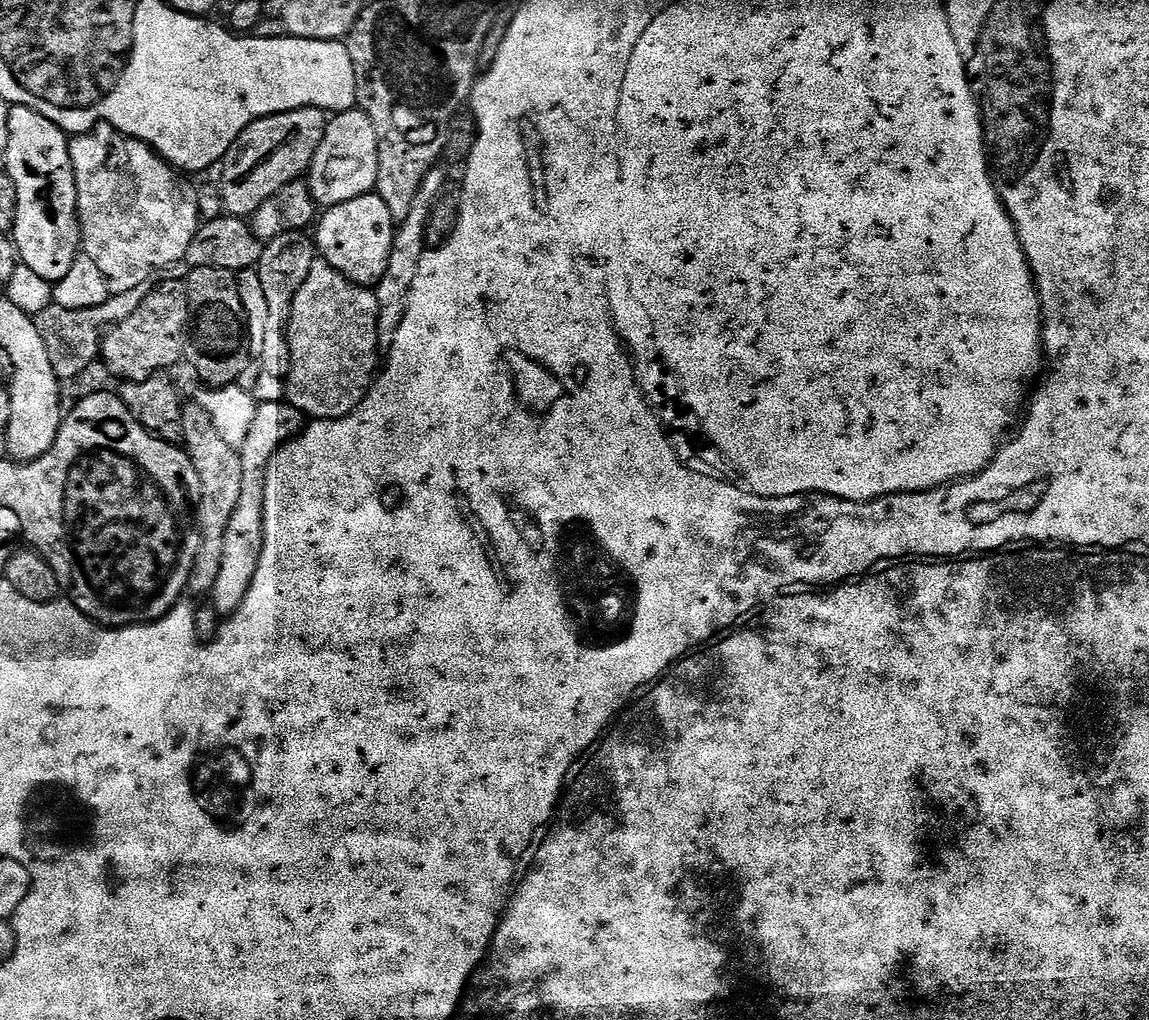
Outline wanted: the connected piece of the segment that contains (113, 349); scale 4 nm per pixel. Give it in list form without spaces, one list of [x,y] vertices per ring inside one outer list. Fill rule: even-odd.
[[[161,279],[150,294],[150,298],[146,298],[146,302],[142,302],[142,306],[138,306],[138,310],[134,310],[134,314],[130,314],[130,318],[126,318],[126,322],[116,324],[115,327],[108,329],[104,342],[100,346],[102,364],[104,360],[105,366],[117,376],[117,381],[120,382],[145,380],[159,372],[172,370],[176,363],[181,363],[184,355],[189,319],[190,305],[187,283],[184,280]]]

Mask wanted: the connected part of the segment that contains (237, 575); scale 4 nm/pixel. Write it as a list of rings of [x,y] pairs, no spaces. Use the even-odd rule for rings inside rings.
[[[283,399],[256,405],[250,434],[246,434],[246,442],[238,450],[242,458],[242,498],[238,500],[238,510],[234,510],[234,518],[230,518],[230,526],[226,532],[226,551],[222,556],[222,570],[218,570],[218,582],[214,584],[210,593],[210,601],[221,617],[231,616],[242,606],[263,556],[266,470],[274,454],[289,440],[299,436],[305,424],[304,413]]]

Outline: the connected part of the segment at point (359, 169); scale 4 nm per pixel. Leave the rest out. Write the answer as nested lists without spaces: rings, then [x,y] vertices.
[[[359,110],[335,113],[328,121],[328,129],[325,130],[322,142],[316,151],[316,157],[312,160],[312,164],[306,173],[308,188],[317,205],[330,209],[336,204],[350,202],[350,198],[367,196],[375,189],[377,178],[378,134],[374,130],[374,122],[365,112]]]

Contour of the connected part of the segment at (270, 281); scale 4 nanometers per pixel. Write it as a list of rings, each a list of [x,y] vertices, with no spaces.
[[[307,231],[283,232],[280,237],[264,244],[264,253],[258,265],[262,278],[262,290],[266,294],[266,307],[270,309],[266,321],[266,335],[262,350],[258,354],[266,374],[284,380],[290,370],[290,342],[288,341],[288,323],[290,310],[294,310],[294,298],[310,274],[310,266],[318,259],[318,249],[313,237]]]

